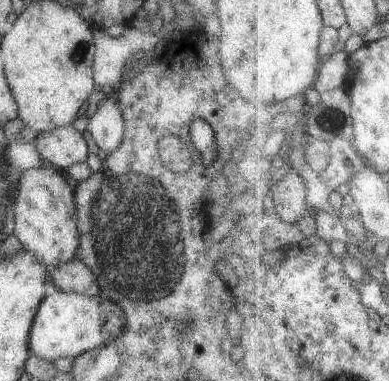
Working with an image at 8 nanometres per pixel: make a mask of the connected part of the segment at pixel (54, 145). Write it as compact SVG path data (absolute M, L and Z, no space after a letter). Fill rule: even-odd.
M71 125L39 133L35 136L34 144L42 160L57 171L84 163L88 155L82 134Z

